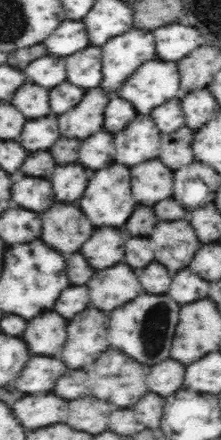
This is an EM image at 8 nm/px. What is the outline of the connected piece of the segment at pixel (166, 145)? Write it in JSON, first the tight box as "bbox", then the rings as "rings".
{"bbox":[159,127,195,169],"rings":[[[183,127],[183,129],[179,129],[177,133],[171,133],[171,135],[161,135],[159,159],[171,169],[179,169],[179,167],[195,161],[193,149],[191,149],[193,135],[195,133],[189,127]]]}

